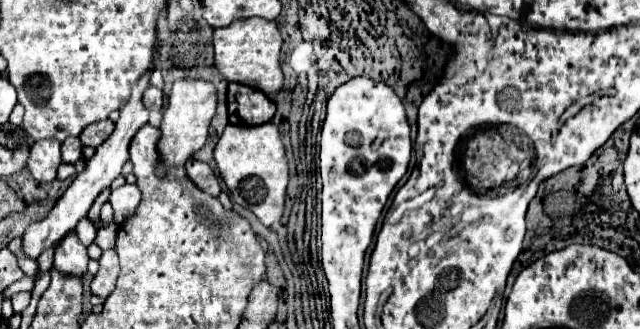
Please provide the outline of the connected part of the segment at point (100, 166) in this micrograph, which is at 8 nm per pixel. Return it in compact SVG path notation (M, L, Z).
M150 64L146 76L140 76L140 78L138 78L138 84L134 84L134 88L132 88L132 92L130 92L126 104L120 108L120 118L118 118L118 122L116 122L114 132L112 132L110 138L96 150L96 154L86 162L86 168L76 174L74 182L68 186L68 190L66 190L64 196L58 200L58 204L52 208L52 212L50 212L44 220L34 222L34 224L28 226L28 230L24 232L24 238L22 238L22 240L24 240L24 252L26 252L26 256L38 258L38 256L40 256L44 250L48 250L54 242L58 242L60 238L64 238L68 230L74 230L76 224L78 224L78 220L82 220L82 218L88 214L88 210L90 210L90 206L94 204L96 196L98 196L104 188L108 188L116 176L120 176L120 170L122 170L124 162L128 160L128 148L130 148L130 140L134 138L134 132L138 132L138 128L142 128L144 124L148 124L148 114L150 114L150 112L148 112L148 108L144 106L142 96L144 96L144 90L150 86L152 70L154 70L154 64Z

